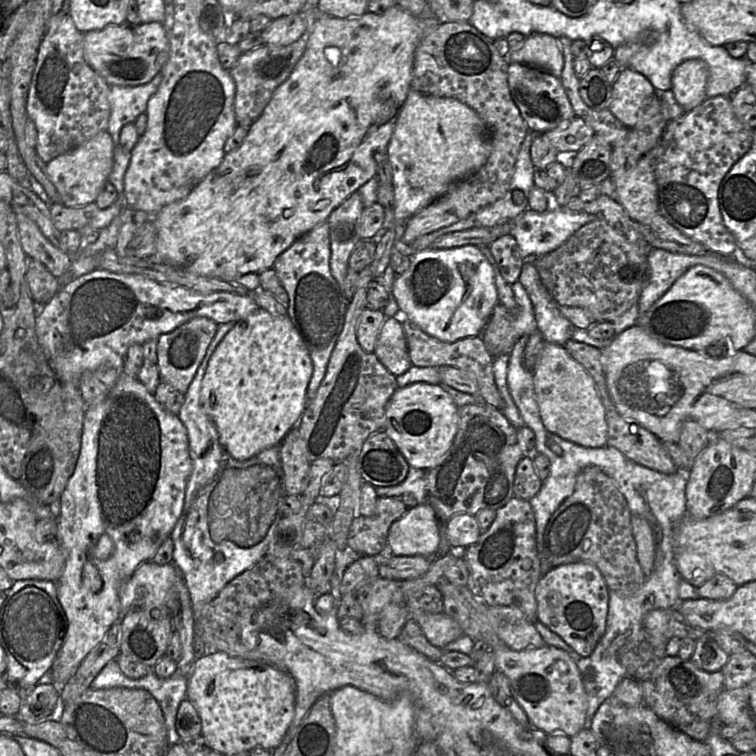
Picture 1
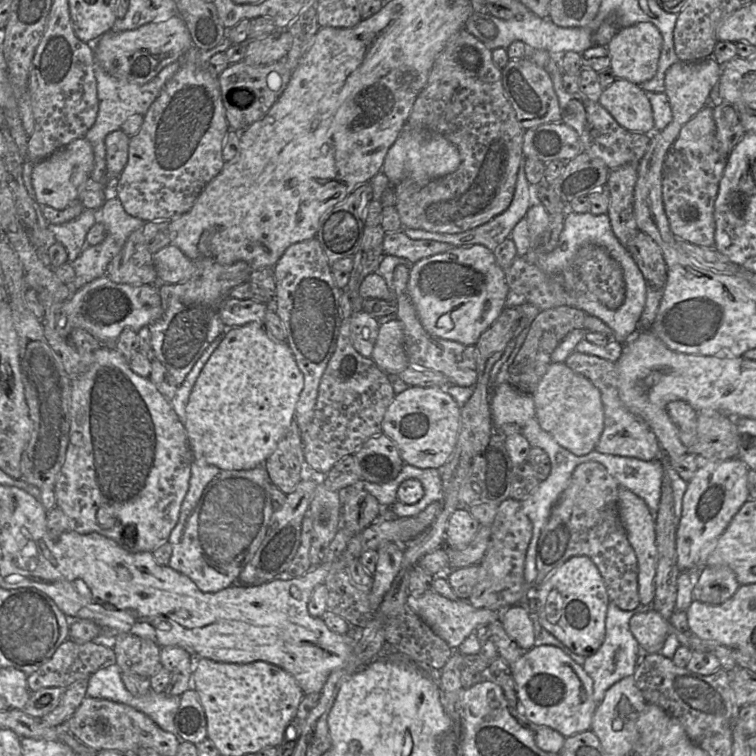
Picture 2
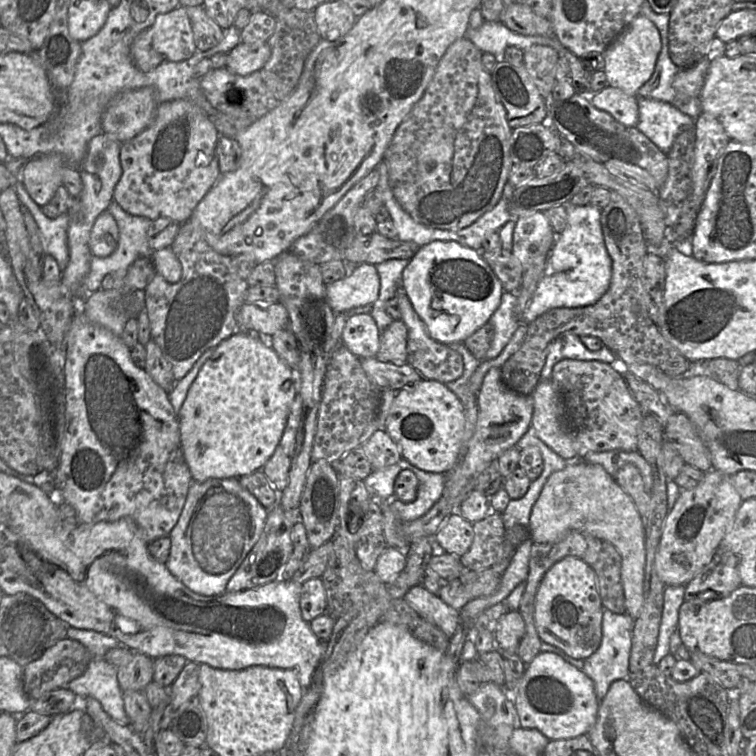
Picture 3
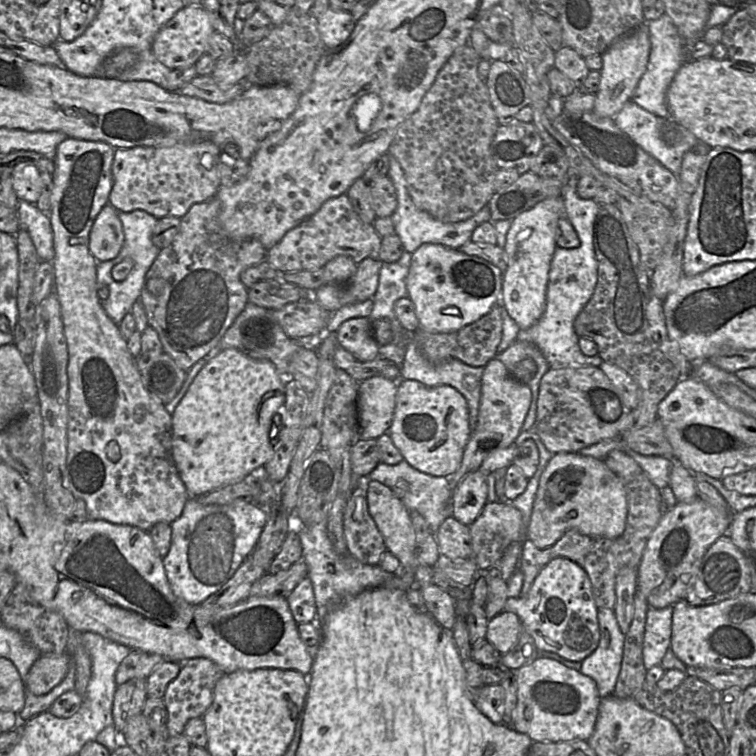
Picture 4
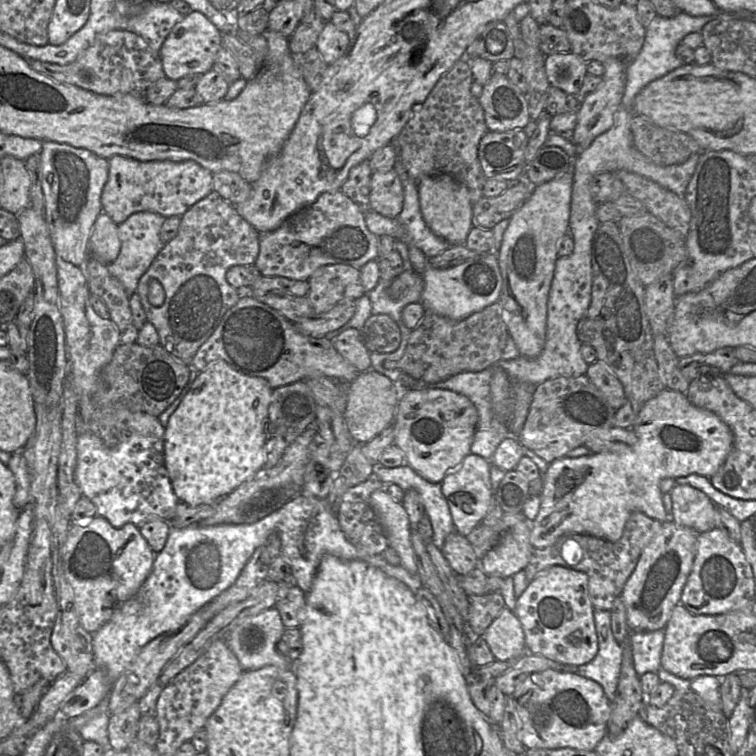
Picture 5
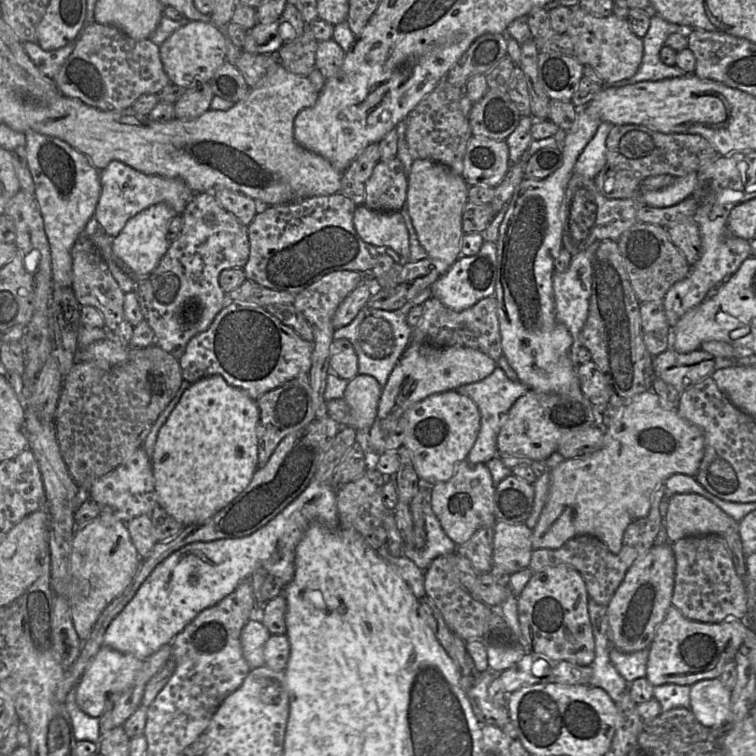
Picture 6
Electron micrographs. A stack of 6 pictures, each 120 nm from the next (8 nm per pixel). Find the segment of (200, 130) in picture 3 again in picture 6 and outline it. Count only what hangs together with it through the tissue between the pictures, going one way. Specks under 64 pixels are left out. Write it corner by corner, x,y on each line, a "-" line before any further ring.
117,160
111,161
100,171
100,183
100,196
93,217
98,227
112,239
121,232
129,219
152,205
166,203
177,215
181,215
196,194
179,178
146,175

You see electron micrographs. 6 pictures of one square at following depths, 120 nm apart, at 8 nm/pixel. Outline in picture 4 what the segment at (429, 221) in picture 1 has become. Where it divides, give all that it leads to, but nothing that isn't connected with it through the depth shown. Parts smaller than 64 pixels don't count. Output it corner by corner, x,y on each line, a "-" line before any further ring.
469,42
457,47
438,72
419,108
398,127
387,152
399,162
415,206
443,222
456,223
471,218
495,193
494,180
499,169
491,153
491,143
500,124
486,83
478,75
480,59

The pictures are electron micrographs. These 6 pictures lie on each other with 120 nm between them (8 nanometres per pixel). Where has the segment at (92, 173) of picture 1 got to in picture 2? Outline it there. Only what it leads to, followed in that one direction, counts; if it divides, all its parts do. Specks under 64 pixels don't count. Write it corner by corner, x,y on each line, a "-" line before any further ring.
85,137
73,140
49,157
33,164
32,185
36,200
40,205
47,205
57,210
66,208
78,199
85,181
90,178
94,167
94,154
91,144

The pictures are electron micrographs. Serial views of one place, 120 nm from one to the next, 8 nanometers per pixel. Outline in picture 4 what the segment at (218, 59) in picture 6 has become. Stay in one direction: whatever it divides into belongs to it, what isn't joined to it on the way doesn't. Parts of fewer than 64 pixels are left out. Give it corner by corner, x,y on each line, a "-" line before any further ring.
202,5
183,7
155,35
152,52
156,59
171,70
188,68
208,51
214,29

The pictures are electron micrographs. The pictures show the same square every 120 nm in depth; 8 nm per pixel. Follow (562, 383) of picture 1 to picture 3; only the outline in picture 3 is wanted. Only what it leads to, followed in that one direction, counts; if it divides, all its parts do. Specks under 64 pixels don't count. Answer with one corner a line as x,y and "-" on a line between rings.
552,380
541,382
533,394
532,427
538,437
563,459
578,454
575,432
567,425
563,401

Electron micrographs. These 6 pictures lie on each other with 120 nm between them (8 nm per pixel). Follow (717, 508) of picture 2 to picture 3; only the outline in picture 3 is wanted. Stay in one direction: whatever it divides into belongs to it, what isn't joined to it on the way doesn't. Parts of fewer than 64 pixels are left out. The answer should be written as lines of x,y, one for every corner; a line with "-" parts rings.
719,471
705,472
703,480
694,488
682,490
674,507
669,511
655,556
655,569
659,579
668,586
685,586
712,560
721,547
736,513
743,502
731,483
729,475

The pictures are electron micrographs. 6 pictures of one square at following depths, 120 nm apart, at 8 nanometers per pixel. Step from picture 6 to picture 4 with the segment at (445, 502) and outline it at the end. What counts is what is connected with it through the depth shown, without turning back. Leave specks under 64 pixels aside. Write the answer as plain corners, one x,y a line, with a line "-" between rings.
480,470
471,472
452,490
451,514
470,526
488,503
487,496
486,475

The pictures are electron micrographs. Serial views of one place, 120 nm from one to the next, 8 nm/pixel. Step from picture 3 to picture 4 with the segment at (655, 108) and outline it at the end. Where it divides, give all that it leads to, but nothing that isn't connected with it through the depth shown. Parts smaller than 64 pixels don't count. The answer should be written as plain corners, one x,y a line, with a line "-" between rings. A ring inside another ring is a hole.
629,100
616,114
614,122
637,145
658,160
665,168
676,176
678,176
681,171
685,153
699,142
698,139
685,127
679,125
672,119
658,117
638,106
631,100
-
665,125
672,126
679,133
679,142
677,144
670,145
665,141
662,133
662,128
666,129

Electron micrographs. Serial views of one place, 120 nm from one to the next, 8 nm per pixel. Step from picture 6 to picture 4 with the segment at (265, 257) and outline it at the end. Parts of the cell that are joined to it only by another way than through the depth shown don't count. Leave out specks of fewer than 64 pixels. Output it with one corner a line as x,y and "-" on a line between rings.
344,193
324,202
316,213
289,230
277,244
267,250
266,261
277,271
312,271
322,269
337,256
349,257
357,265
365,258
378,260
380,247
381,237
376,232
373,224
361,220
355,212
349,197

